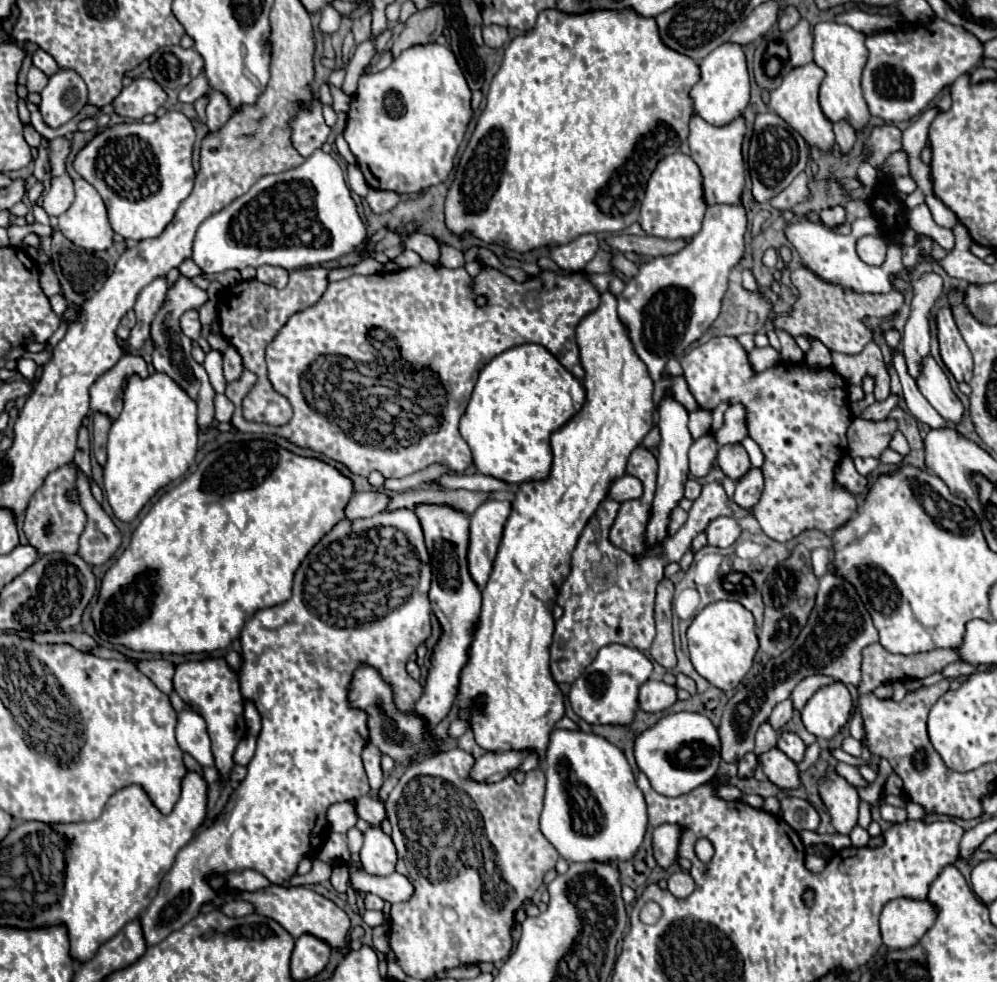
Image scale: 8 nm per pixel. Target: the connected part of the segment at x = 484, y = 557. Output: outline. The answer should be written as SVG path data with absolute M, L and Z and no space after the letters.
M494 497L486 499L470 519L470 549L468 565L470 575L482 587L490 575L490 565L494 553L498 551L498 541L502 539L502 529L506 517L510 515L510 501L498 501Z

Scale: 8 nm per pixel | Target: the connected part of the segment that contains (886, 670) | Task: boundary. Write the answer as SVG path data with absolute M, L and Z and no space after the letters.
M872 643L862 649L862 679L858 685L858 693L872 693L882 683L888 681L904 681L904 679L922 679L932 673L940 673L948 663L958 661L958 655L952 649L932 649L926 653L914 653L914 655L894 655L888 653L880 643Z

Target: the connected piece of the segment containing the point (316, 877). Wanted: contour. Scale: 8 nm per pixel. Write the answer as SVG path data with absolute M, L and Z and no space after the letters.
M316 859L316 865L312 867L312 871L308 875L294 875L290 881L286 881L284 885L312 885L312 883L324 883L330 879L330 871L332 867L320 859Z

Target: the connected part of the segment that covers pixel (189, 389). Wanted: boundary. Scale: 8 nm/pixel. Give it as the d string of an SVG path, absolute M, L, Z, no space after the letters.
M180 275L176 279L176 283L166 291L166 299L162 303L162 307L158 309L154 321L152 321L152 329L150 329L150 339L154 343L154 349L152 349L152 365L156 371L160 373L166 373L170 377L174 377L174 381L178 381L178 385L182 385L186 389L186 393L190 393L190 397L198 403L198 425L200 427L210 427L212 421L214 421L214 389L208 381L208 375L204 371L202 365L198 365L194 359L192 359L192 339L188 339L182 329L180 329L180 317L190 311L190 309L198 309L202 307L204 303L208 301L208 295L204 289L196 287L192 283L192 279Z

